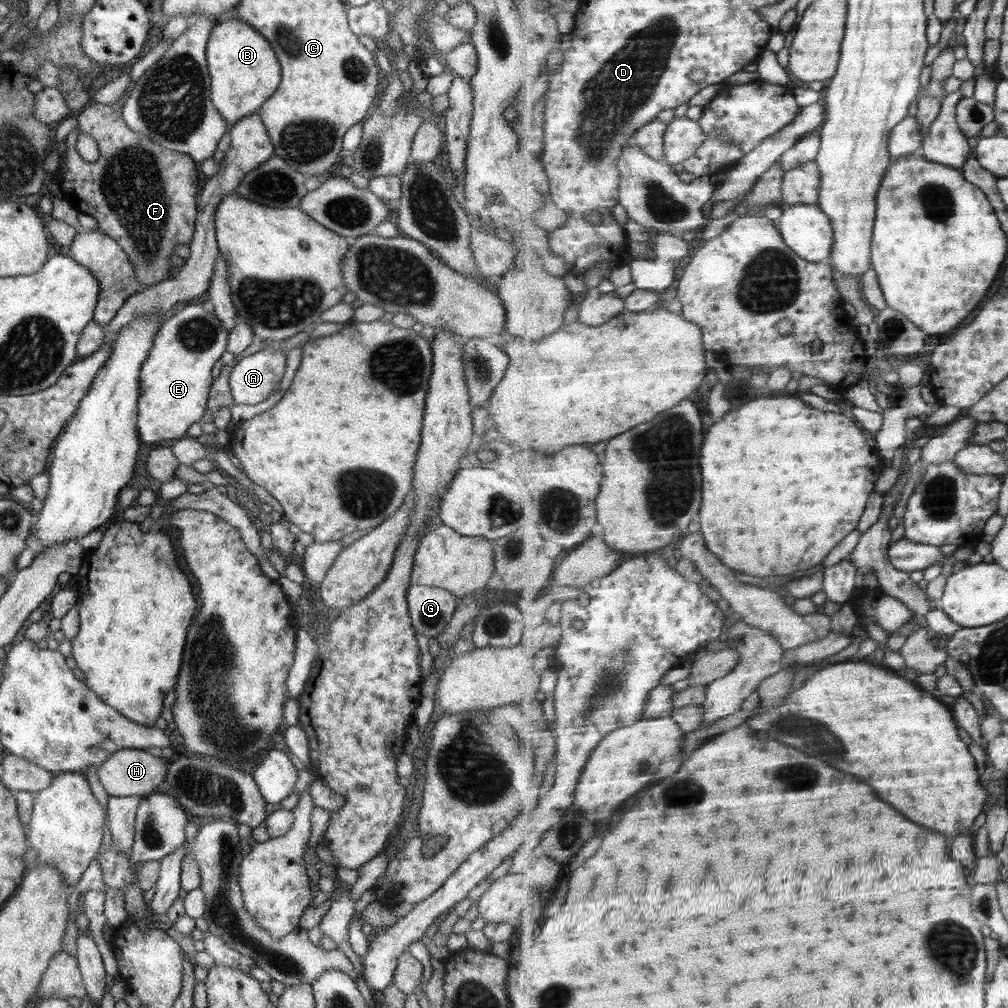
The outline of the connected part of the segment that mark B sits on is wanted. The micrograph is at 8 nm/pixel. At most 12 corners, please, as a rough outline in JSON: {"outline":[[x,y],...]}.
{"outline":[[237,16],[207,45],[211,102],[229,126],[280,85],[271,44]]}

